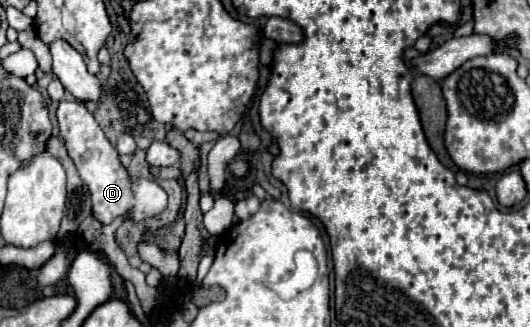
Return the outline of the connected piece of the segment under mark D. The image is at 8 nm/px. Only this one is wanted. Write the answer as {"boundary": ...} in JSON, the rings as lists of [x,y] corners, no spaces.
{"boundary":[[[62,100],[58,106],[58,122],[62,138],[66,140],[66,148],[70,158],[74,160],[80,178],[90,190],[92,196],[92,216],[102,224],[110,224],[116,216],[130,212],[134,222],[142,222],[160,214],[166,208],[166,192],[152,180],[132,180],[126,168],[118,160],[116,148],[108,142],[102,128],[94,120],[94,116],[80,102]]]}

